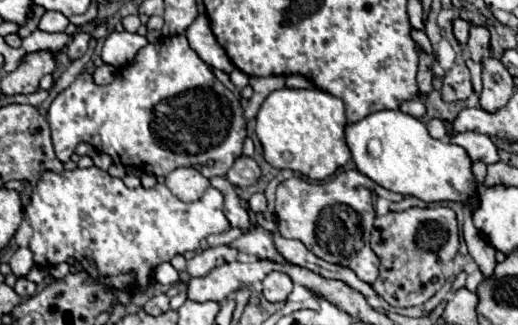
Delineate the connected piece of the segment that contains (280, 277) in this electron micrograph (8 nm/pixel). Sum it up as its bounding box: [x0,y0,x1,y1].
[262,271,292,303]

